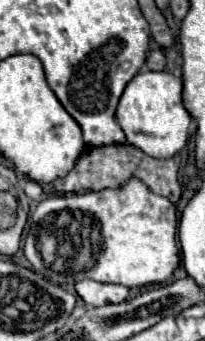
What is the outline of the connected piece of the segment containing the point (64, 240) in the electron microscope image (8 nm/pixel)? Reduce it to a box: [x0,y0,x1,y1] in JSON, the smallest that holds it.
[24,178,182,288]

